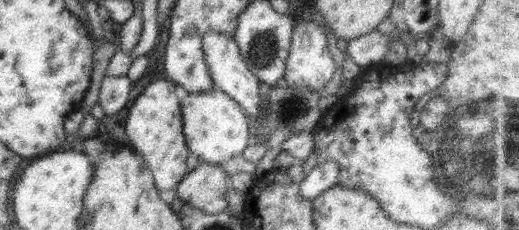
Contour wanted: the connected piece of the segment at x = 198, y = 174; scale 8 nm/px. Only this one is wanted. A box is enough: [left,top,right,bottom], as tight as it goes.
[177,162,229,213]

